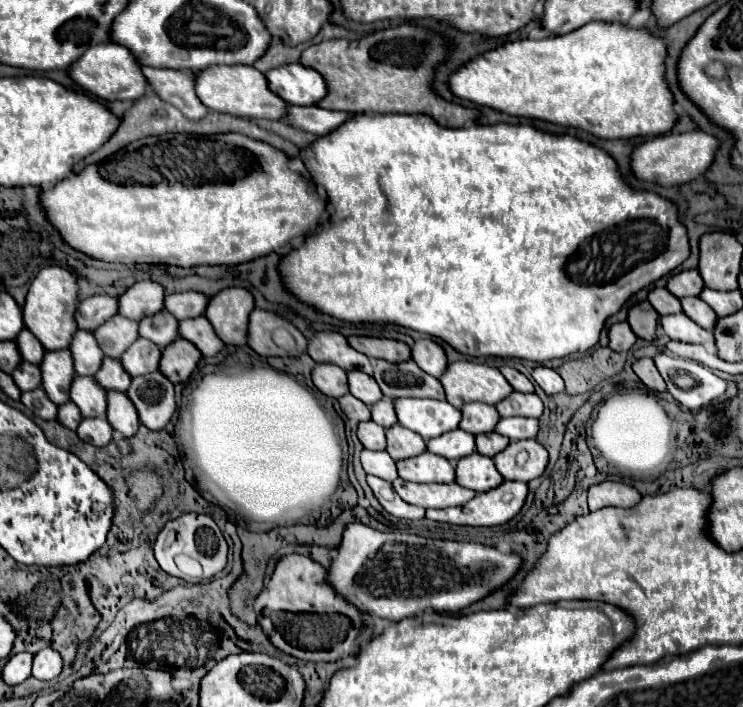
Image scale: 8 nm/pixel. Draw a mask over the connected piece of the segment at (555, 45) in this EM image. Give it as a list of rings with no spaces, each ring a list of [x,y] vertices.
[[[585,24],[561,36],[546,32],[550,36],[542,37],[539,31],[535,28],[525,39],[501,44],[471,58],[449,76],[447,88],[453,96],[469,100],[475,106],[487,106],[509,116],[543,120],[565,128],[579,128],[605,140],[659,136],[673,128],[677,116],[673,112],[673,96],[663,78],[667,46],[661,38],[621,24]]]

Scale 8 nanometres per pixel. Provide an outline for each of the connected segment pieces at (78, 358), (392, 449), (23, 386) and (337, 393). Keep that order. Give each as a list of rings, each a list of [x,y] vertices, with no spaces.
[[[75,332],[69,344],[73,356],[73,368],[77,376],[93,376],[101,366],[101,352],[97,352],[97,342],[93,340],[93,332]]]
[[[393,424],[391,428],[387,428],[385,438],[387,438],[387,452],[393,460],[411,458],[425,452],[425,440],[415,432],[409,432],[401,424]]]
[[[21,362],[11,376],[13,376],[13,382],[17,384],[17,388],[21,392],[29,392],[29,390],[35,390],[41,386],[41,370],[35,364],[23,364]]]
[[[317,364],[311,372],[311,380],[319,392],[331,398],[341,398],[347,392],[347,374],[331,364]]]

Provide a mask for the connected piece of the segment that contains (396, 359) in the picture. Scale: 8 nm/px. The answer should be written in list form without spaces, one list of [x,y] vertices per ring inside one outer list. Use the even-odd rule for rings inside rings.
[[[351,336],[347,338],[349,346],[357,352],[363,352],[369,358],[381,358],[393,364],[405,362],[411,358],[411,350],[403,342],[395,340],[383,340],[383,338],[367,338],[367,336]]]

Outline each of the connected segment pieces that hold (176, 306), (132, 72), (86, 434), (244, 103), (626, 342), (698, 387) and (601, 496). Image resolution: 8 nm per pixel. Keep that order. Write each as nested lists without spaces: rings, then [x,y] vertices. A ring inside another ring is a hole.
[[[181,292],[181,294],[169,294],[163,300],[163,312],[175,316],[177,320],[185,320],[185,318],[197,318],[201,316],[201,308],[205,308],[205,304],[209,302],[209,298],[205,298],[199,292]]]
[[[107,42],[87,48],[79,60],[69,66],[69,78],[89,96],[95,96],[105,102],[113,100],[137,100],[145,94],[145,78],[141,76],[141,68],[137,66],[133,54],[127,48]]]
[[[81,420],[81,424],[77,426],[77,436],[83,442],[89,442],[97,448],[109,444],[109,440],[113,438],[113,428],[109,428],[107,420]]]
[[[213,64],[203,70],[197,70],[195,94],[209,110],[225,112],[233,116],[281,120],[287,112],[287,104],[279,96],[273,96],[273,92],[269,92],[265,84],[265,76],[253,66],[245,66],[245,64],[233,64],[233,66]]]
[[[617,322],[609,328],[609,348],[613,348],[615,352],[629,352],[635,340],[637,336],[627,322]]]
[[[655,354],[653,362],[667,384],[667,392],[687,410],[697,412],[711,400],[719,398],[727,382],[707,366],[669,354]]]
[[[599,482],[589,486],[587,490],[587,502],[589,502],[589,510],[599,510],[605,506],[621,506],[621,508],[629,508],[633,504],[637,504],[641,500],[641,494],[623,482]]]

